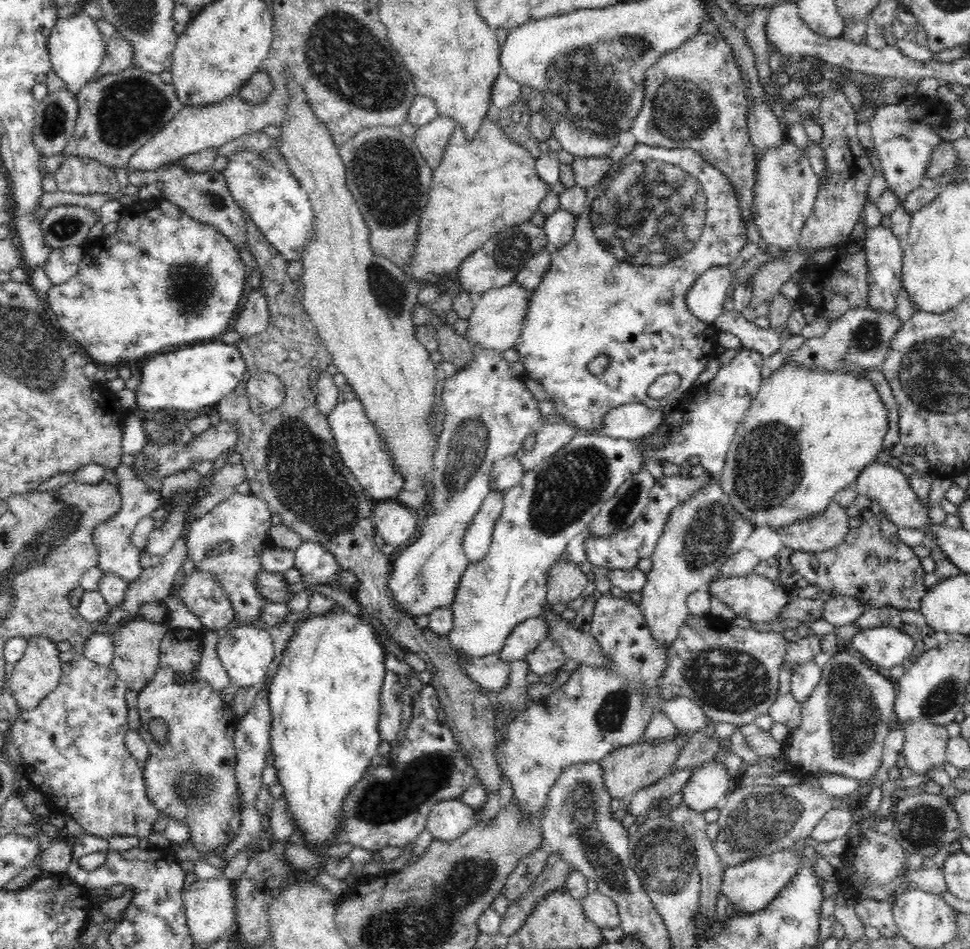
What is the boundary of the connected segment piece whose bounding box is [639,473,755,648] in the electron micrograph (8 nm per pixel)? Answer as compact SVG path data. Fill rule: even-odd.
M709 473L705 477L711 483L693 492L668 515L655 551L649 556L652 568L646 574L646 584L641 590L641 614L656 641L668 648L689 615L693 592L715 579L725 560L746 549L746 542L755 529L730 504L728 495L720 487L720 477Z

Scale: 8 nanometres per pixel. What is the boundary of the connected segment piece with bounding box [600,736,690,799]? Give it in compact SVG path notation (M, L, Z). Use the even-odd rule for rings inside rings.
M676 736L674 740L670 740L666 744L651 744L641 740L639 743L618 748L608 754L606 758L602 758L600 760L602 777L604 777L604 785L606 785L612 799L623 799L628 795L634 795L637 790L661 781L667 774L670 774L674 762L689 738L689 736L686 738L685 736Z

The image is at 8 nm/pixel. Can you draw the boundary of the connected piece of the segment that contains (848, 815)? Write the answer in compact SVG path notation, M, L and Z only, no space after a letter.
M853 807L834 808L829 811L814 827L811 837L816 842L830 842L846 836L855 825Z

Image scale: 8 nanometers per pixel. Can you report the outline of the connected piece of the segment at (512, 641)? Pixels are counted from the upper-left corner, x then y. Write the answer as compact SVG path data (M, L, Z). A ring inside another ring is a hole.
M541 615L518 623L508 636L503 649L497 654L502 661L508 663L525 660L525 656L532 652L542 639L547 638L549 624Z

